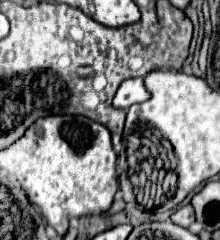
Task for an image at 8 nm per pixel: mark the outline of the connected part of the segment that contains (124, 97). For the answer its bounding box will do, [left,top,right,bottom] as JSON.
[114,78,150,108]

